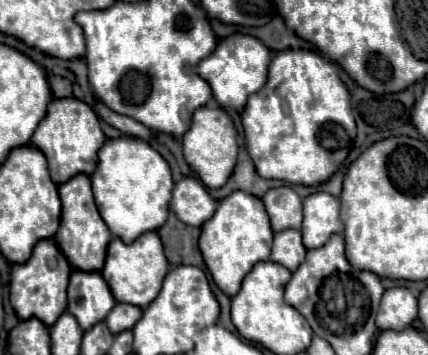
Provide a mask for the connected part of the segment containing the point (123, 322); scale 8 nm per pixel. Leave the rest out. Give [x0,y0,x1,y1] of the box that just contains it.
[107,302,141,334]

